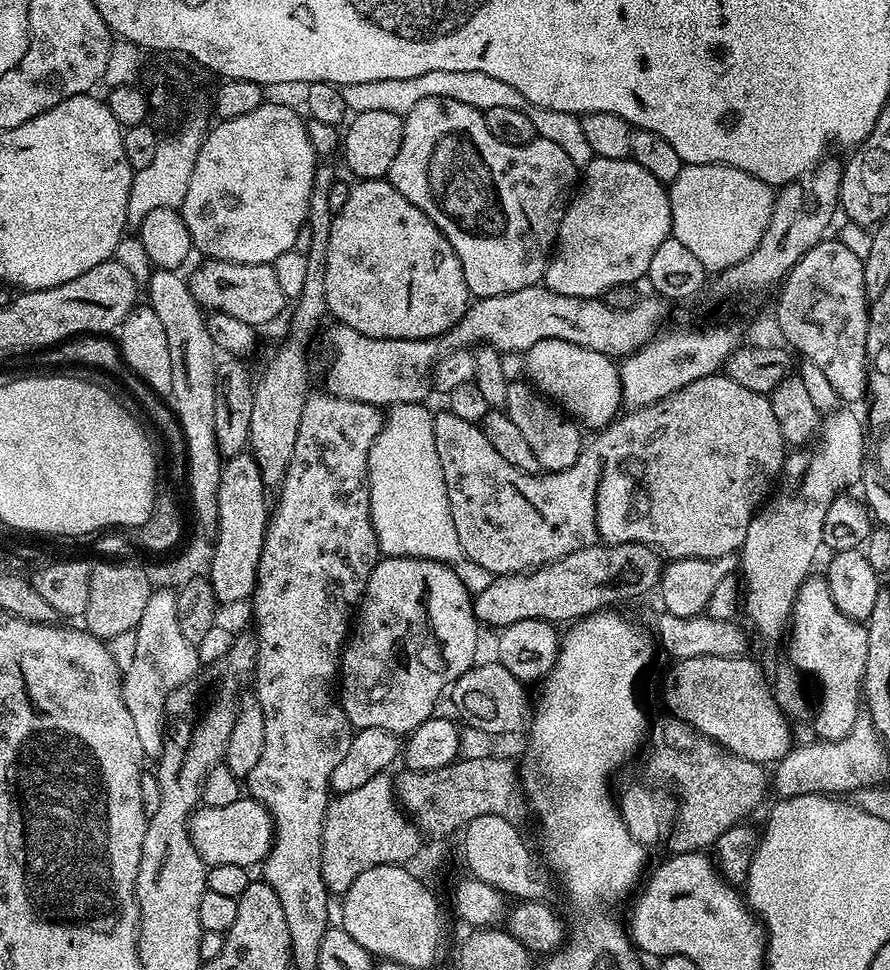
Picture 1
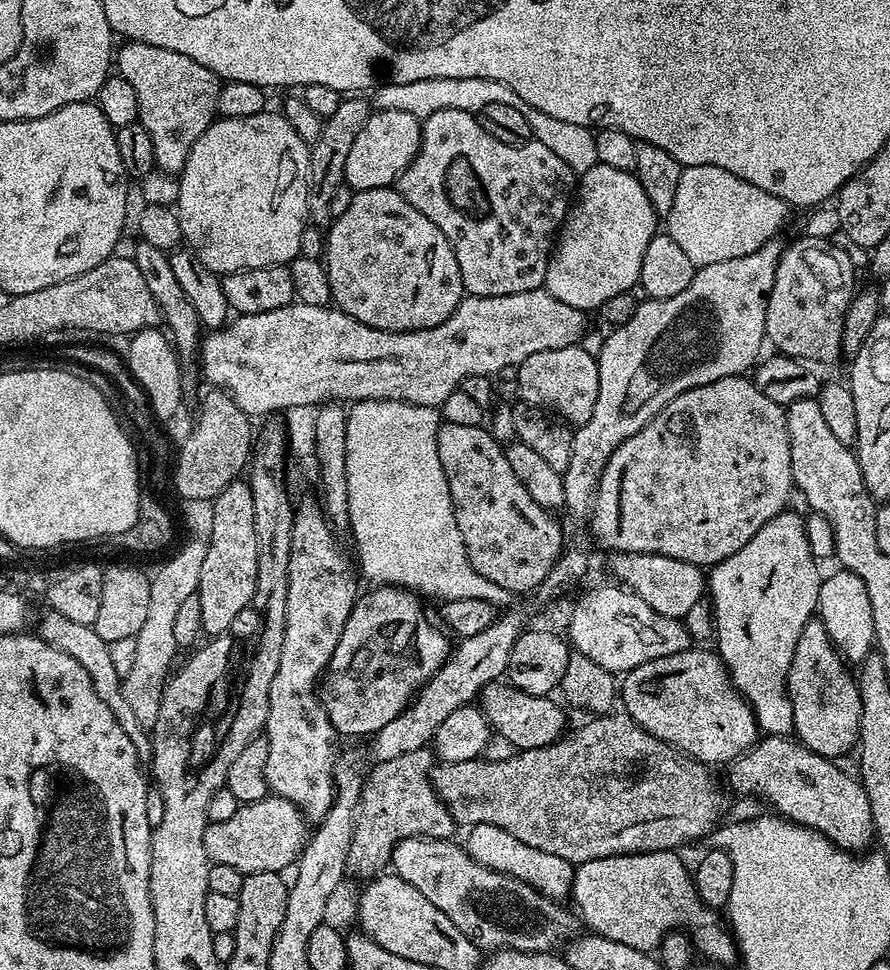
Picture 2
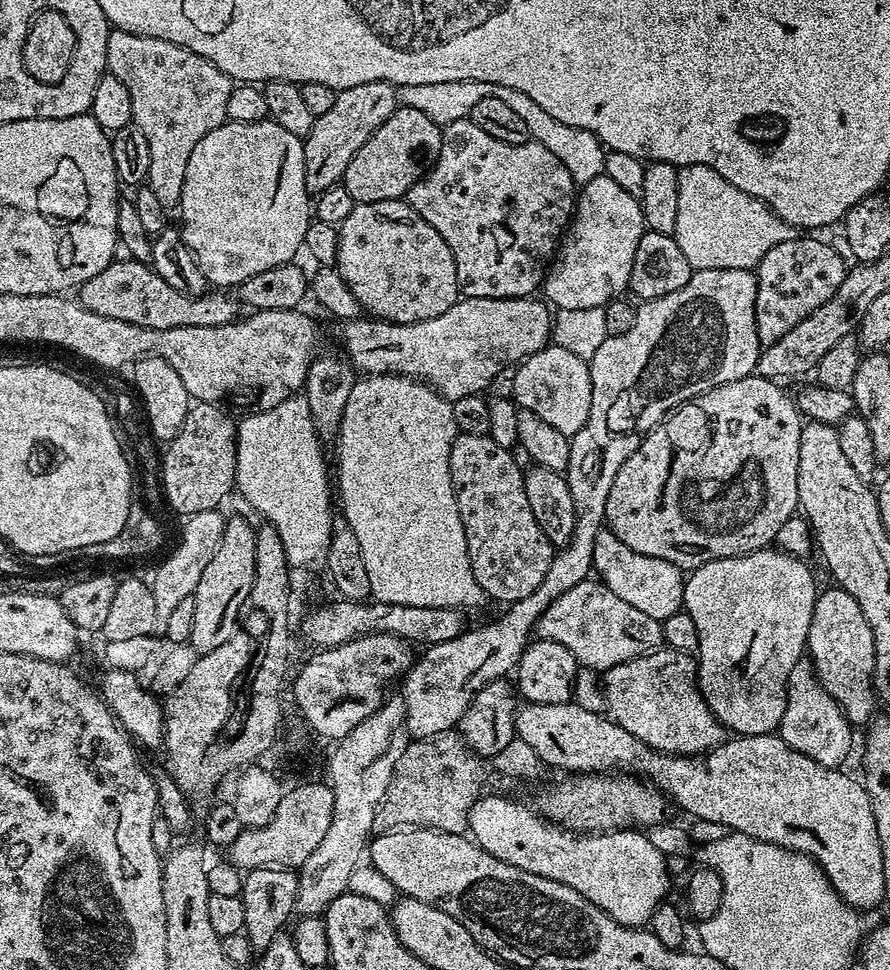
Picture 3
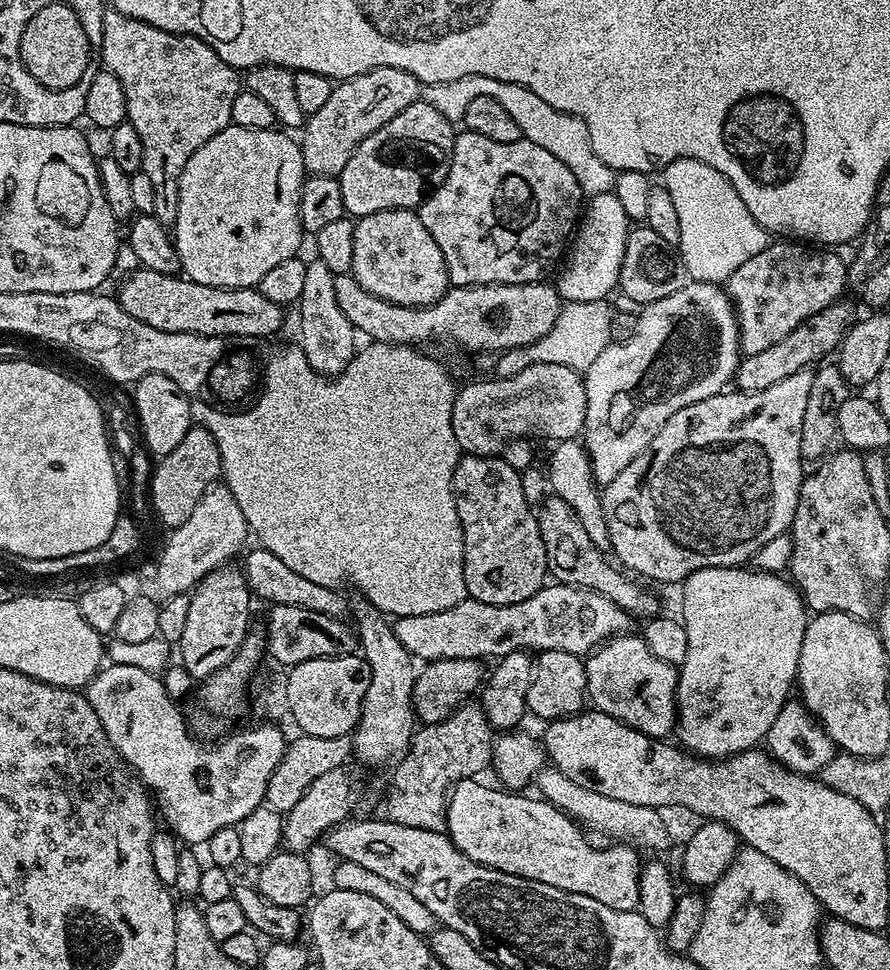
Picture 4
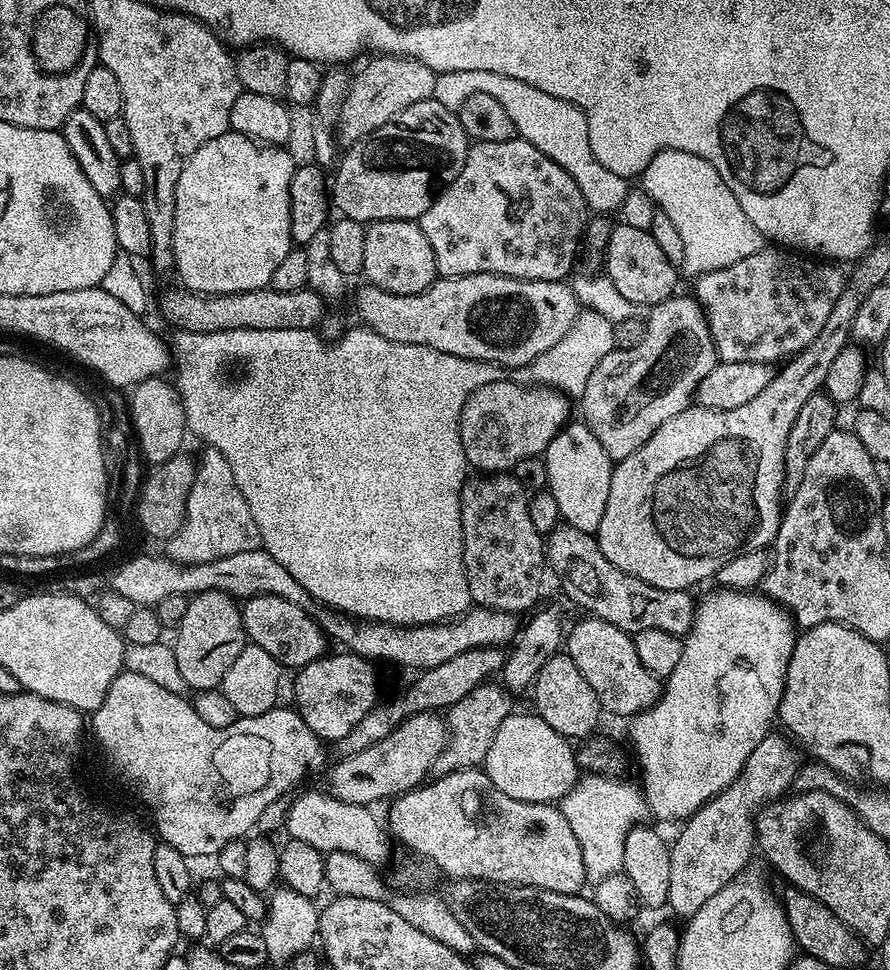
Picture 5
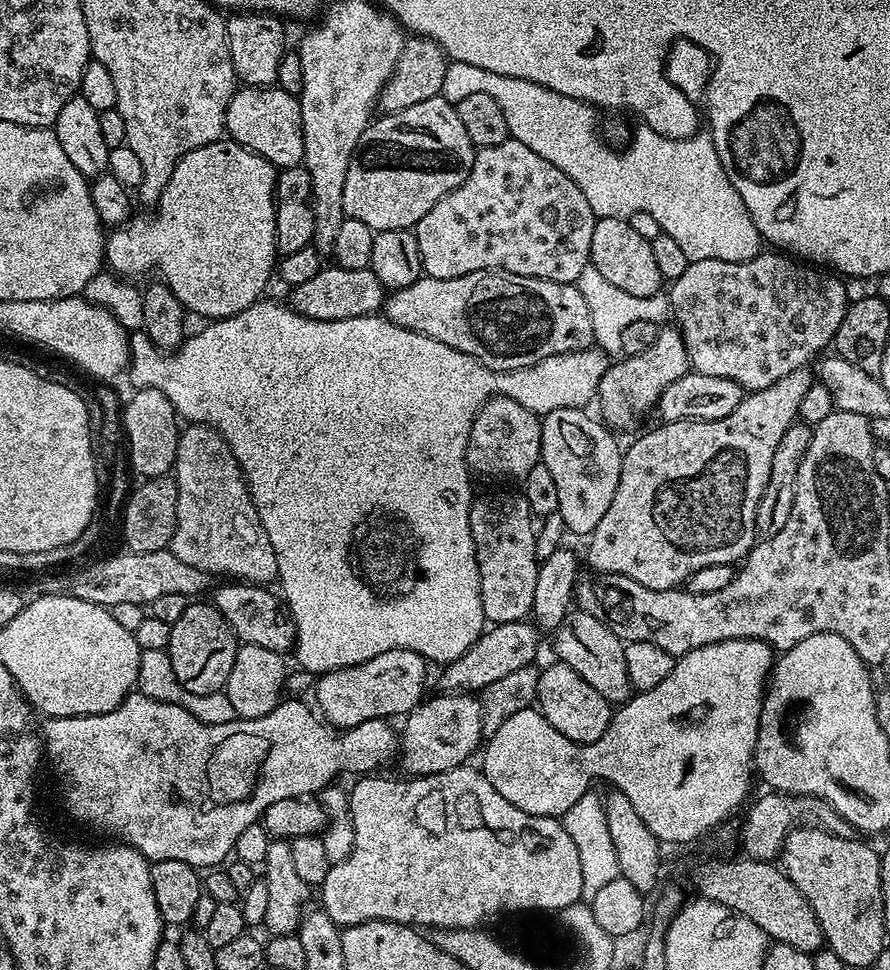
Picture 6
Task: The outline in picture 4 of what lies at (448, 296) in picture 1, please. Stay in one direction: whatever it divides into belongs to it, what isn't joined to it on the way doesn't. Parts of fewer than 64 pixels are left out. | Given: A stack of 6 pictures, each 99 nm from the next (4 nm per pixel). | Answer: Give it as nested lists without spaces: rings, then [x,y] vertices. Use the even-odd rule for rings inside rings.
[[[411,208],[378,210],[378,214],[366,214],[355,221],[354,266],[350,273],[370,294],[386,298],[398,306],[425,308],[447,294],[450,287],[446,262],[438,242],[426,226],[422,226],[419,211]]]

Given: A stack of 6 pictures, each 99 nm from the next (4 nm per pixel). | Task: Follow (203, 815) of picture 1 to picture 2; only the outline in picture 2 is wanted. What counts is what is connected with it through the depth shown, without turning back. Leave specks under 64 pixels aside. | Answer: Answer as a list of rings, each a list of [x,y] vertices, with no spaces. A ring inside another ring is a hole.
[[[269,794],[260,800],[255,800],[252,804],[241,804],[238,810],[234,810],[232,817],[226,818],[226,822],[209,823],[208,829],[204,832],[204,845],[208,859],[213,864],[234,866],[234,870],[245,874],[249,872],[283,873],[284,868],[291,869],[300,859],[300,854],[309,837],[310,824],[300,813],[300,808],[286,798]]]

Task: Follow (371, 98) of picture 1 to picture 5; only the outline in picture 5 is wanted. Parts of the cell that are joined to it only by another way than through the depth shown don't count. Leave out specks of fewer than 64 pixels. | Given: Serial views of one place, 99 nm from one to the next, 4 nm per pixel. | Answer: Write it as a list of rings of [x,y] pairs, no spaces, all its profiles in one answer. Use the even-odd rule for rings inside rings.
[[[450,70],[441,72],[434,82],[433,100],[442,102],[446,110],[459,113],[462,102],[470,98],[470,94],[491,94],[506,110],[506,115],[514,121],[517,137],[542,150],[546,158],[558,162],[574,182],[578,182],[578,190],[582,190],[582,198],[589,209],[596,214],[615,213],[619,209],[622,198],[630,191],[630,184],[625,177],[610,174],[606,166],[594,158],[594,150],[590,150],[590,138],[586,130],[586,118],[576,104],[566,102],[562,98],[554,98],[554,94],[542,94],[542,90],[534,90],[534,86],[526,86],[526,82],[518,82],[518,78],[506,78],[502,74],[493,74],[490,70]]]

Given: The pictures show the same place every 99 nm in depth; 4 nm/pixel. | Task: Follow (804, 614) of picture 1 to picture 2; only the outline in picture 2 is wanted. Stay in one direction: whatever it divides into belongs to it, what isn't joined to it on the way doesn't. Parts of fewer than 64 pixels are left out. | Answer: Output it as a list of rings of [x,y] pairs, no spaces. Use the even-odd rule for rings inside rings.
[[[818,618],[808,621],[802,634],[796,637],[794,655],[791,658],[790,670],[787,671],[787,694],[794,711],[793,731],[797,739],[814,753],[828,759],[839,759],[859,743],[861,724],[861,696],[859,683],[855,675],[850,674],[849,665],[843,655],[836,649],[826,628]]]

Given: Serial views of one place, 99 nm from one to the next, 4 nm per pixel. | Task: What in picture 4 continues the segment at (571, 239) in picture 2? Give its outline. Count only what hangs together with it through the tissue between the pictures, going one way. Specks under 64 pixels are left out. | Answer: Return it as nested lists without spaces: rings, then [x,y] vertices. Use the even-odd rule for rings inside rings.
[[[600,192],[583,205],[582,215],[566,256],[568,268],[561,267],[560,277],[554,280],[554,287],[560,293],[561,301],[573,304],[608,300],[617,291],[622,254],[626,254],[629,231],[628,215],[626,210],[622,210],[622,202],[618,202],[614,193]]]

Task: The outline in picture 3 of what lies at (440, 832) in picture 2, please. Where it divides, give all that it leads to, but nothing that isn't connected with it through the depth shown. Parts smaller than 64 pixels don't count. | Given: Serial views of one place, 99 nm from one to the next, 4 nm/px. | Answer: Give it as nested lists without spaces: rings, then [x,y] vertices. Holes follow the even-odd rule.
[[[455,731],[443,732],[442,734],[434,734],[430,738],[422,738],[421,740],[412,740],[405,746],[402,751],[402,756],[398,758],[398,762],[394,764],[392,771],[392,780],[389,782],[386,803],[383,805],[382,812],[388,815],[389,825],[392,826],[411,826],[413,828],[438,828],[441,832],[458,832],[463,833],[468,827],[468,812],[472,809],[473,804],[476,803],[478,797],[481,795],[480,783],[484,780],[484,768],[481,757],[477,756],[463,739]]]

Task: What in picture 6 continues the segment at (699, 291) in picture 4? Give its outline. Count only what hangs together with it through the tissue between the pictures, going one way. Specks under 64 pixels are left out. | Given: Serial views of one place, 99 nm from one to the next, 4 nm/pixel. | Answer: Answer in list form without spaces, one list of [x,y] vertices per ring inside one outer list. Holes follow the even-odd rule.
[[[675,326],[661,327],[658,338],[654,338],[654,346],[642,350],[642,354],[624,356],[609,363],[606,374],[602,374],[598,405],[603,423],[612,430],[634,427],[643,418],[647,408],[655,409],[659,405],[662,390],[666,390],[670,382],[678,382],[678,378],[682,378],[689,370],[684,333]]]

